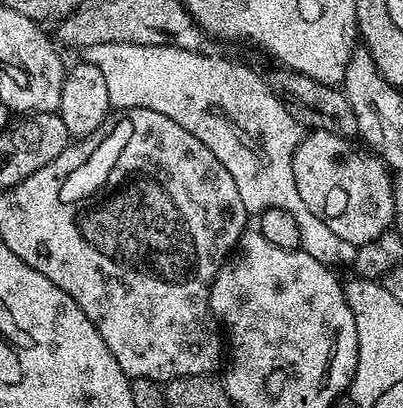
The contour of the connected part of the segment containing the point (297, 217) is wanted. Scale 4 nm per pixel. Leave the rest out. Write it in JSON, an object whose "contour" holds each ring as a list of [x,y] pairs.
{"contour":[[[106,43],[89,46],[86,50],[86,56],[88,56],[86,61],[89,65],[96,65],[98,71],[102,71],[102,76],[106,78],[106,91],[107,95],[110,96],[111,106],[120,108],[120,111],[129,109],[158,111],[159,114],[174,119],[174,123],[178,123],[178,127],[186,127],[186,131],[190,131],[190,135],[194,135],[194,139],[206,143],[206,147],[210,147],[214,159],[218,163],[222,163],[222,167],[226,167],[226,171],[230,171],[230,179],[234,179],[234,187],[238,187],[238,195],[242,195],[242,203],[246,207],[248,214],[259,214],[270,207],[282,207],[282,211],[290,211],[290,215],[294,215],[294,220],[298,222],[298,231],[302,231],[300,248],[304,252],[309,253],[314,259],[318,259],[318,263],[329,267],[337,267],[336,265],[351,266],[352,260],[356,258],[357,246],[346,243],[346,239],[334,235],[334,231],[330,231],[330,227],[326,227],[326,223],[322,219],[318,219],[318,215],[314,215],[314,211],[310,211],[310,207],[306,207],[306,203],[302,203],[302,195],[298,195],[298,187],[294,187],[292,156],[300,145],[302,127],[292,118],[290,111],[286,111],[284,104],[270,91],[267,80],[261,75],[259,77],[250,66],[239,65],[236,61],[227,61],[224,57],[207,57],[208,55],[204,51],[195,53],[189,49],[174,48],[172,45]]]}

